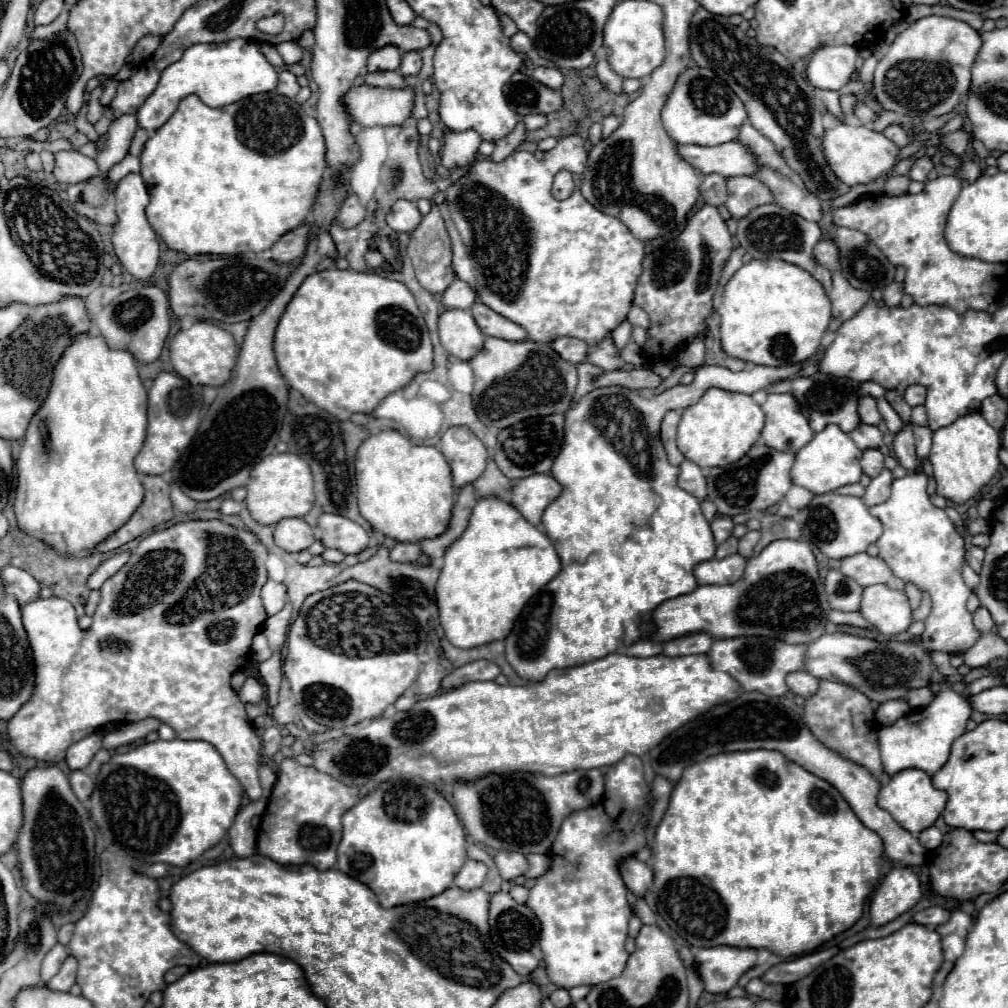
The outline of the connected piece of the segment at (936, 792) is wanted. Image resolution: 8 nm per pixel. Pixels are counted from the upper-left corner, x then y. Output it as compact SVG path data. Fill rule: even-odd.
M917 768L897 772L895 776L891 776L889 782L881 786L881 792L879 792L879 806L887 810L901 828L909 830L915 836L935 824L935 820L945 808L945 802L947 802L947 792L935 788L931 784L931 776L927 776L927 772Z

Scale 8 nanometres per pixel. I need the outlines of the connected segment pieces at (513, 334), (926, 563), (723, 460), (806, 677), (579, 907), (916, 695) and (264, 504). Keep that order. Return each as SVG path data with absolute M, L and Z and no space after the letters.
M475 302L471 306L471 314L477 322L477 326L487 334L487 336L495 336L495 338L503 338L503 340L527 340L527 332L523 326L507 320L505 316L493 312L491 308L487 308L481 302Z
M909 474L905 478L893 480L893 490L887 502L883 504L875 504L869 508L873 516L877 516L883 522L883 534L877 540L877 548L879 548L879 558L887 562L887 566L895 572L897 578L901 578L903 582L913 582L915 586L919 586L921 590L927 590L931 594L931 612L925 620L925 630L921 634L921 644L935 652L947 652L947 654L955 654L955 652L967 652L973 642L979 638L979 632L973 626L973 614L967 610L967 592L971 592L967 588L967 584L961 578L961 564L965 558L965 540L963 536L957 534L953 522L949 520L949 516L945 514L945 510L933 506L933 502L929 500L927 494L927 476L925 474Z
M709 388L701 400L683 410L683 418L677 428L677 444L685 458L701 468L727 466L745 456L749 448L759 440L763 430L763 410L749 394L727 392L721 388Z
M799 670L799 672L793 672L787 676L787 686L793 694L797 696L803 696L803 698L809 698L817 692L819 688L819 680L811 674L807 674L805 670Z
M625 756L621 762L611 766L605 776L603 800L587 810L573 812L563 822L559 836L551 848L553 866L545 876L537 878L537 884L529 890L527 906L541 920L541 950L547 966L547 974L553 984L561 988L573 988L579 984L601 984L619 976L625 968L629 954L625 952L627 922L631 918L631 906L627 902L627 888L617 872L623 858L633 856L645 848L645 826L649 820L647 806L647 784L643 778L643 762L637 756Z
M919 688L919 690L911 690L907 696L907 702L911 704L911 708L925 708L927 704L931 704L933 700L933 690L931 688Z
M291 452L265 456L253 470L247 484L245 504L259 524L273 526L283 518L299 518L305 516L313 506L313 476L309 464Z

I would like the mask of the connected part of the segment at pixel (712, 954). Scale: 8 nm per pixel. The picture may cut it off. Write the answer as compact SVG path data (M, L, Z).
M715 946L715 948L699 948L695 950L693 968L701 976L705 990L711 994L729 992L737 980L755 966L757 952L751 948L731 948L731 946Z

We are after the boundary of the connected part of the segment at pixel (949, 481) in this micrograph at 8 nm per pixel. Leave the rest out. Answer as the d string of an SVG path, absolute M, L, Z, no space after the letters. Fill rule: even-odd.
M979 412L961 416L951 426L943 426L933 432L933 446L929 462L933 466L933 478L937 482L937 494L953 504L969 502L999 470L999 432L995 432Z

